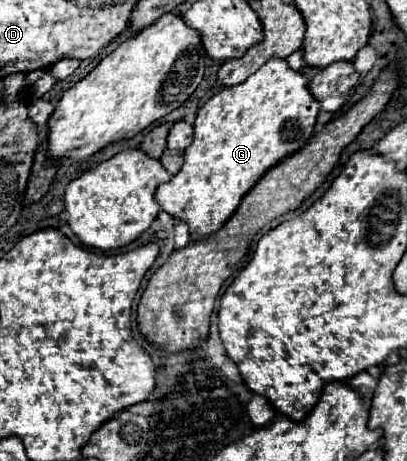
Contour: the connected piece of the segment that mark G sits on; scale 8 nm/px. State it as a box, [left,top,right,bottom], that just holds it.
[155,57,319,237]

